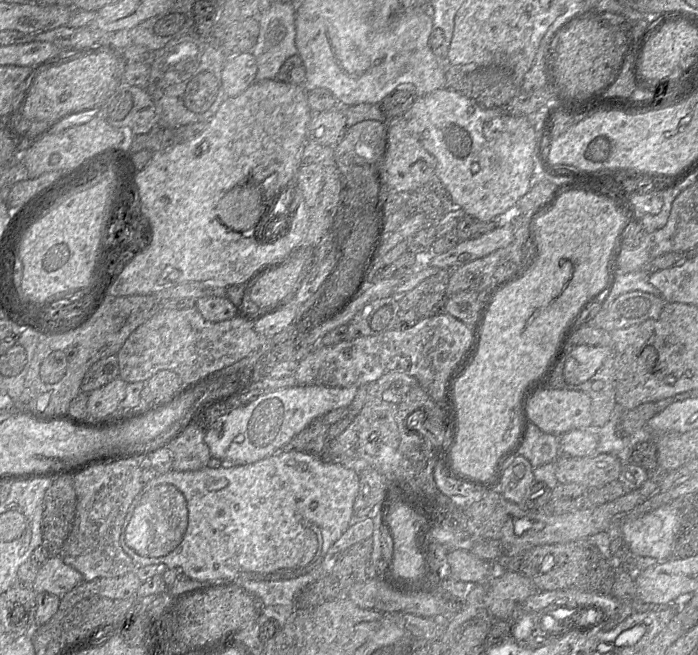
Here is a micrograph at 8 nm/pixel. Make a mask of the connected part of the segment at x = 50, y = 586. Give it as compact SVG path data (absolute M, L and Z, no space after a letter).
M52 555L39 569L32 588L35 593L47 592L61 598L83 581L82 574L65 564L60 555Z

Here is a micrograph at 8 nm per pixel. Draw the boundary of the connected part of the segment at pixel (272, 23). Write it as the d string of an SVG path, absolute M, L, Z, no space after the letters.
M273 2L265 12L260 12L259 37L252 54L257 62L255 81L276 79L283 63L291 56L297 54L295 42L296 3Z

